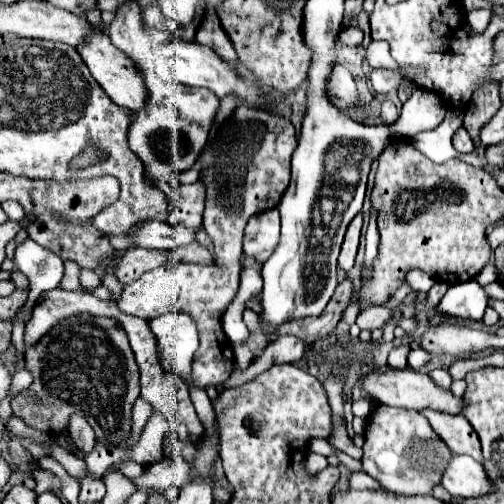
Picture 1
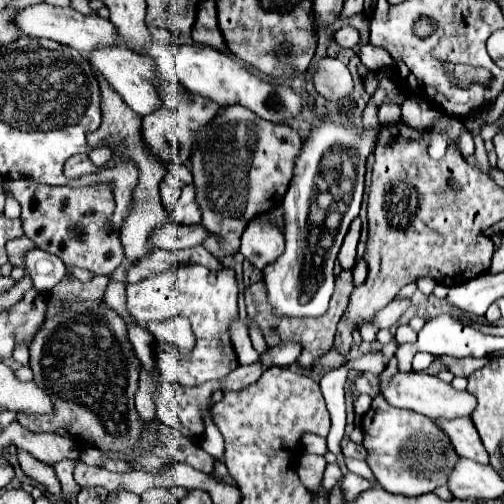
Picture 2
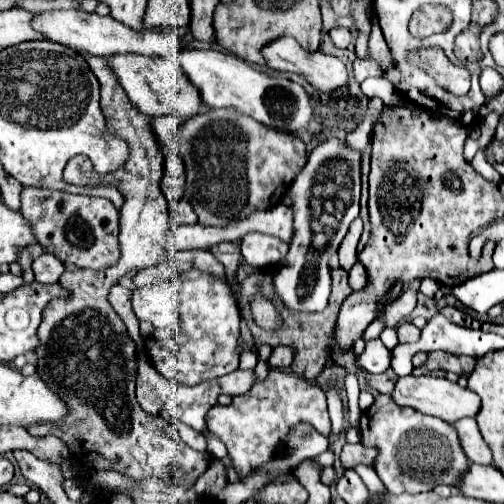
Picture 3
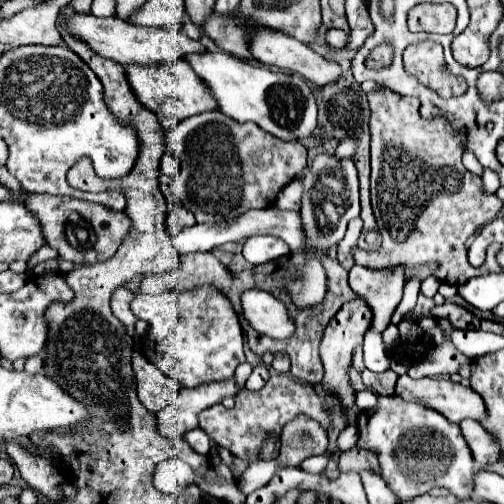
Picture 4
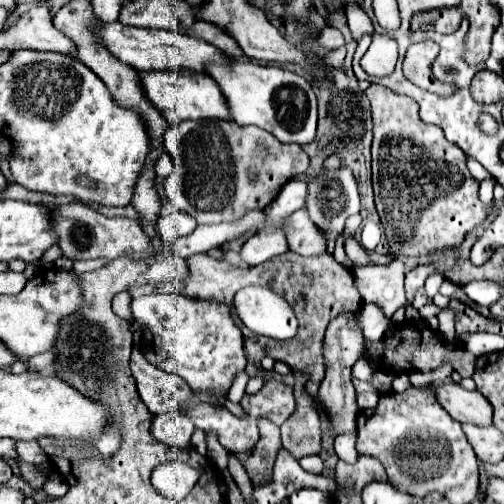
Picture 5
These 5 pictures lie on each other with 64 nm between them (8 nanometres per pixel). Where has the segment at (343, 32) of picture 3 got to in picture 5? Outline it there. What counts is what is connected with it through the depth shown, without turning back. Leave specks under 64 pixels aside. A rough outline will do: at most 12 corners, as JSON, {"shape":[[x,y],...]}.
{"shape":[[328,26],[320,34],[320,44],[328,48],[344,46],[338,28]]}

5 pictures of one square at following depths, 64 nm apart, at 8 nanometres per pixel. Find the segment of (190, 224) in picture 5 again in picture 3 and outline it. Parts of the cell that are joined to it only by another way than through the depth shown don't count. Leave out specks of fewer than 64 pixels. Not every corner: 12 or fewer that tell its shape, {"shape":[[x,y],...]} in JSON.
{"shape":[[188,198],[176,204],[172,218],[176,224],[196,224],[196,216]]}

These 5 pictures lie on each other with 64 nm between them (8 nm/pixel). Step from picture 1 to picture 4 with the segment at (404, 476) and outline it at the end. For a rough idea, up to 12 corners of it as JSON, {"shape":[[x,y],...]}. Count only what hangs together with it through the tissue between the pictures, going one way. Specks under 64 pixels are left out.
{"shape":[[398,396],[358,416],[398,498],[470,498],[458,424]]}

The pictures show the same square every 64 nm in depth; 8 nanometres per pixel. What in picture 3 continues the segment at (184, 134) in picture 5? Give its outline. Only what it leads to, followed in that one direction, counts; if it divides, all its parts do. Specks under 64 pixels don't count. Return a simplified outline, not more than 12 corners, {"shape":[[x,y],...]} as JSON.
{"shape":[[234,108],[180,128],[204,226],[280,204],[306,146]]}

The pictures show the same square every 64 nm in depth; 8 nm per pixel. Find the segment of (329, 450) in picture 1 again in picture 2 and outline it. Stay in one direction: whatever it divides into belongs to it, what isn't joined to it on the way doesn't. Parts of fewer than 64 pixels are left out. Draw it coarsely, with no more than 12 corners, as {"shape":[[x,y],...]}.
{"shape":[[304,436],[302,448],[310,454],[324,454],[326,438]]}

